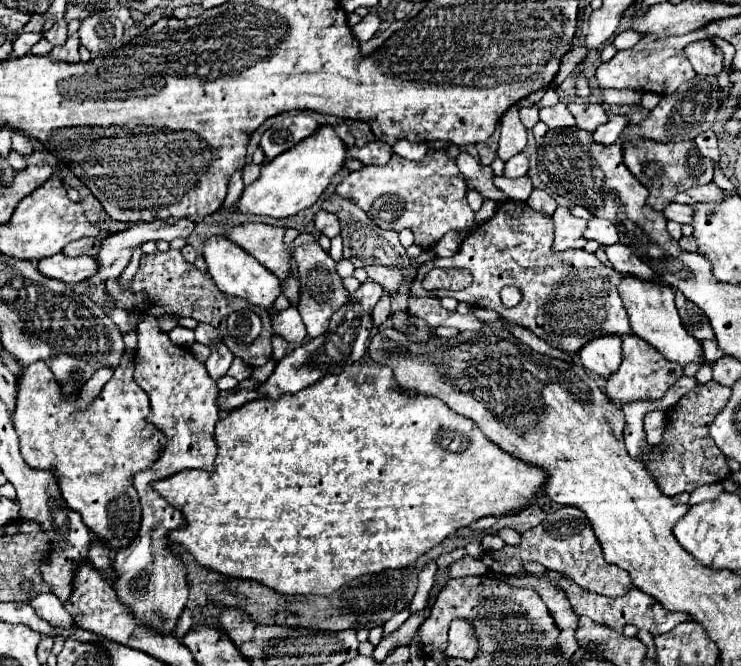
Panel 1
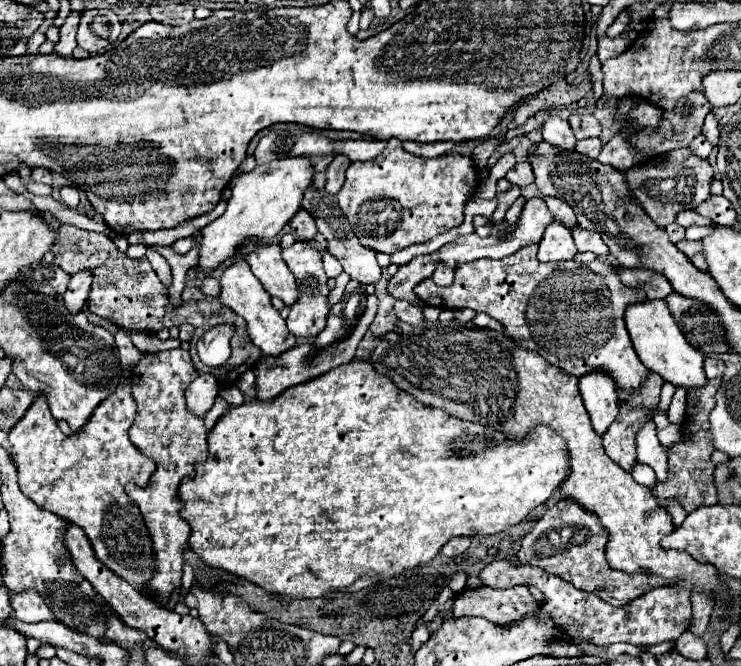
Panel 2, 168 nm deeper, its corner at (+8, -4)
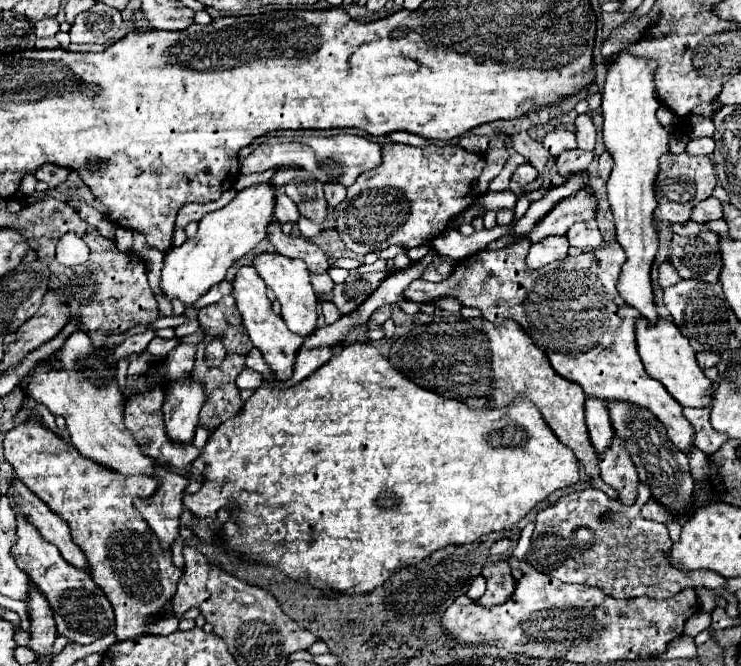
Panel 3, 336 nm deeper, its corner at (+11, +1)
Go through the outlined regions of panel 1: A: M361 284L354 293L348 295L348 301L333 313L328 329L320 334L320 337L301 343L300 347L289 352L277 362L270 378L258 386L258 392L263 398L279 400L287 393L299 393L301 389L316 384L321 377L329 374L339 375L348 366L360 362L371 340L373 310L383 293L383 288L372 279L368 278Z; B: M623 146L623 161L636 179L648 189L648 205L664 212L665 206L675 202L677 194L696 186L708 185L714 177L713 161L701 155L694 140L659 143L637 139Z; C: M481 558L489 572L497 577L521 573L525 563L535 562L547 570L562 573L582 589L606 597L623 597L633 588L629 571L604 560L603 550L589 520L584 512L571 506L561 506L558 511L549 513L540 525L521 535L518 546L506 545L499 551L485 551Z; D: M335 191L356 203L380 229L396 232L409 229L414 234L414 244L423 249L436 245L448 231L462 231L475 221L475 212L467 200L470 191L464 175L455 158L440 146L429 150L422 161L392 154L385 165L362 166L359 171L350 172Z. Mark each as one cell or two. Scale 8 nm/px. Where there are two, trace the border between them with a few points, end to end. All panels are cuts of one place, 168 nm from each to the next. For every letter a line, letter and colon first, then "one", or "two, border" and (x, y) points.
A: one
B: one
C: one
D: one

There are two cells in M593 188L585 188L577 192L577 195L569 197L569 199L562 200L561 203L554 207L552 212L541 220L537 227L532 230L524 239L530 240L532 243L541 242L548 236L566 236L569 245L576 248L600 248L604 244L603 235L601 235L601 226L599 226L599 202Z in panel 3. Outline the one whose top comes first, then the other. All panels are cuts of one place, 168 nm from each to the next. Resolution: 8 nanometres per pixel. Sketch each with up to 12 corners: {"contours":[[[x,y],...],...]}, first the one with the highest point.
{"contours":[[[593,188],[557,204],[524,239],[566,236],[598,218]],[[599,218],[573,224],[566,232],[571,247],[604,244]]]}

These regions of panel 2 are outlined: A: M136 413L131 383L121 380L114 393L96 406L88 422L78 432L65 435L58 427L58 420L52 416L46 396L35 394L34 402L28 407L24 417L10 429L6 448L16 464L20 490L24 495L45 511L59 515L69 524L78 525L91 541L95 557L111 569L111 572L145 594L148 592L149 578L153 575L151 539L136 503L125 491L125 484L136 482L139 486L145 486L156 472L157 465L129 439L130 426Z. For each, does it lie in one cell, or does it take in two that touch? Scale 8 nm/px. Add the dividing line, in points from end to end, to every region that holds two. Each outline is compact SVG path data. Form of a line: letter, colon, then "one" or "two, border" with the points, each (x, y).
A: one

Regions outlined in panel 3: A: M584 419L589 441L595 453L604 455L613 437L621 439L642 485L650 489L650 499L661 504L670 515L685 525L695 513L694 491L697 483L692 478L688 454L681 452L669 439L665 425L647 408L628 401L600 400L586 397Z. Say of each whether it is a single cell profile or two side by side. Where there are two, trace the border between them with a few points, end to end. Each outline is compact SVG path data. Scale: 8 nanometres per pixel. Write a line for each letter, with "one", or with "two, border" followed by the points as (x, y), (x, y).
A: two, border (606, 401), (605, 406), (607, 408), (609, 425), (614, 436)

